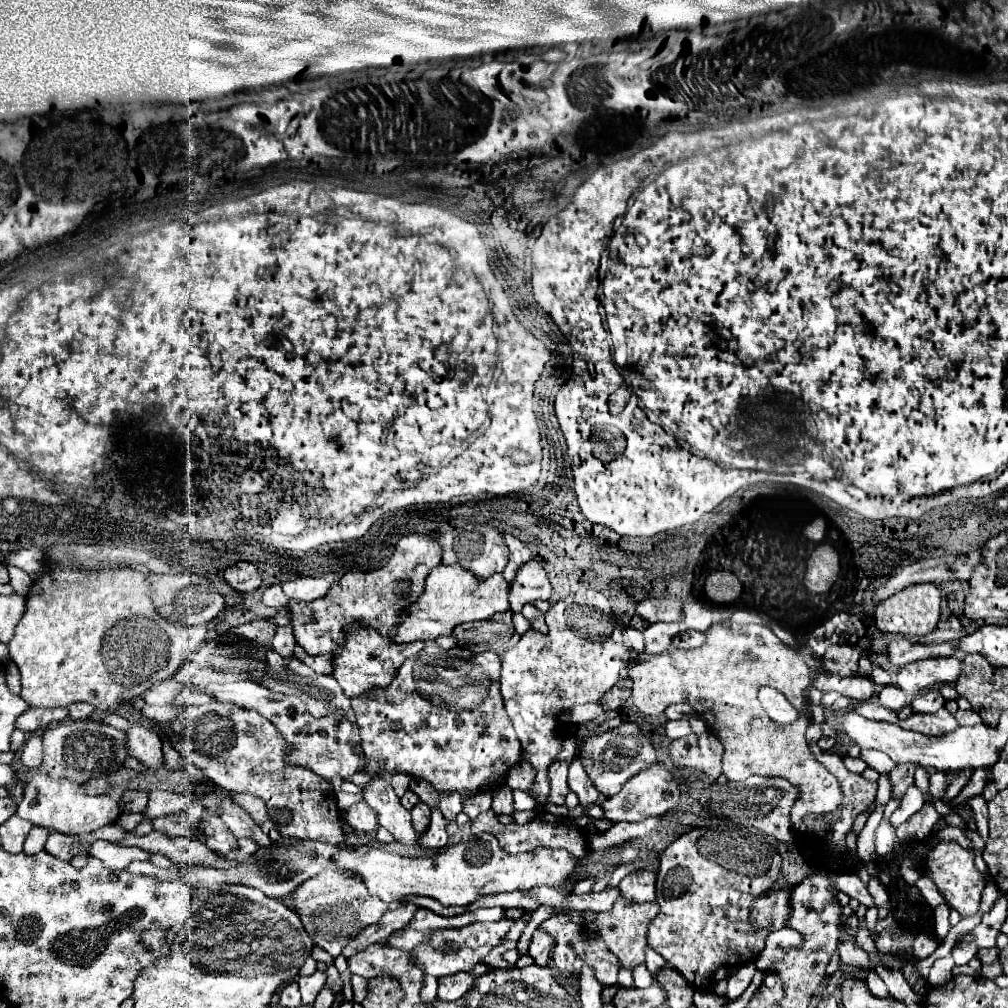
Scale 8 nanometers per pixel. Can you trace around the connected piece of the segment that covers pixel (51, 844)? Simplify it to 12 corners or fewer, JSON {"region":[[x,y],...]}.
{"region":[[52,832],[44,850],[60,860],[78,854],[78,846],[66,834]]}

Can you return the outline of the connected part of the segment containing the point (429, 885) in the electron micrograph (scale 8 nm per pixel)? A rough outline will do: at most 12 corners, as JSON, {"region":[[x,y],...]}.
{"region":[[468,836],[434,856],[358,846],[342,866],[386,904],[406,894],[466,906],[480,896],[562,886],[566,850],[506,854]]}

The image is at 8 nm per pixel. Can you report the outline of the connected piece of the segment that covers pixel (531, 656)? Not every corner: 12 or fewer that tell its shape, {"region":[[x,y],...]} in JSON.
{"region":[[598,590],[546,612],[502,656],[510,722],[548,796],[556,716],[626,668],[622,618]]}

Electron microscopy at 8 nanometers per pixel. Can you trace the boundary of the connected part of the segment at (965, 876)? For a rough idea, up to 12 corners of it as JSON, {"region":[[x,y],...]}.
{"region":[[930,846],[928,878],[960,916],[980,910],[986,884],[974,852]]}

